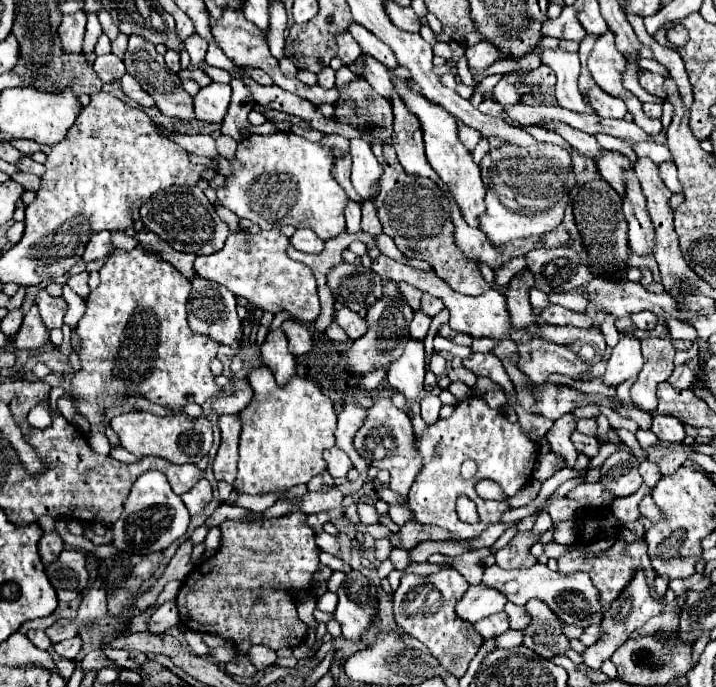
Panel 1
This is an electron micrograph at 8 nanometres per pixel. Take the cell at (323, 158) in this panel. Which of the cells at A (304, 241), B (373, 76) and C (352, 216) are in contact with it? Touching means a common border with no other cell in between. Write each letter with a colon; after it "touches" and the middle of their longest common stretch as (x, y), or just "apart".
A: touches (313, 232)
B: apart
C: touches (344, 215)

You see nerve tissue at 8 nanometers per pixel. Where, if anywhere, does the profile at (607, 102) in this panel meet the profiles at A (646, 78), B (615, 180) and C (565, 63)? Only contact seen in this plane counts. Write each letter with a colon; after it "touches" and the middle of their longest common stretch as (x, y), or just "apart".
A: apart
B: apart
C: touches (593, 108)

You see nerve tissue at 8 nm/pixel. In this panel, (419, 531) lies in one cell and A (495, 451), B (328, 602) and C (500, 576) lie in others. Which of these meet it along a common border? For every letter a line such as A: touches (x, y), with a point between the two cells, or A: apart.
A: touches (434, 525)
B: apart
C: apart

